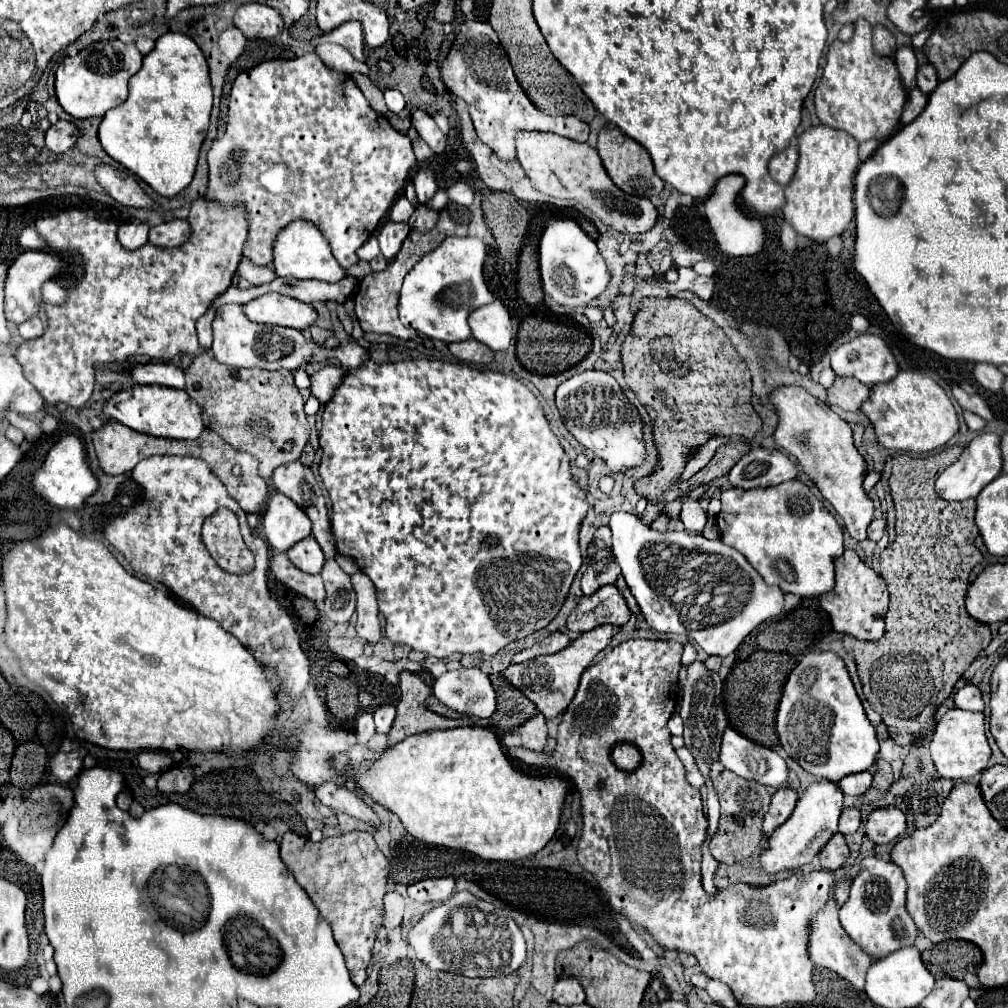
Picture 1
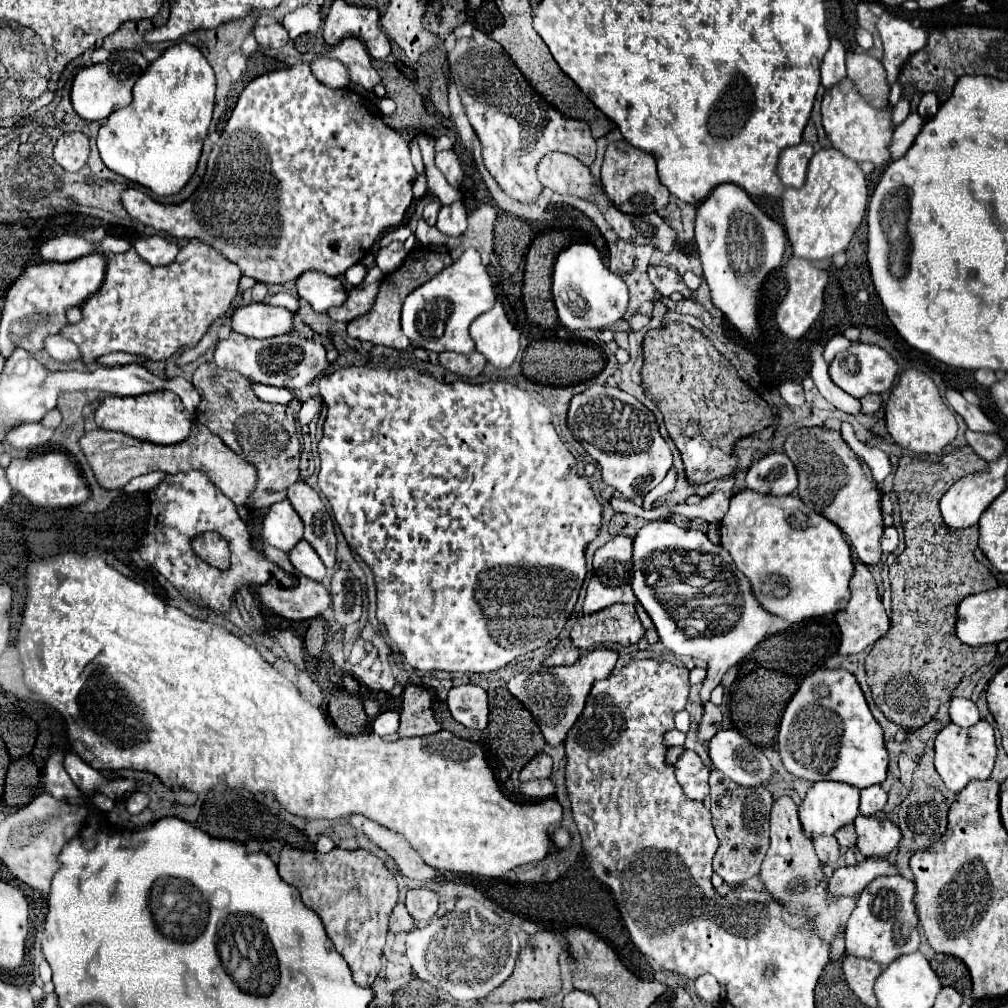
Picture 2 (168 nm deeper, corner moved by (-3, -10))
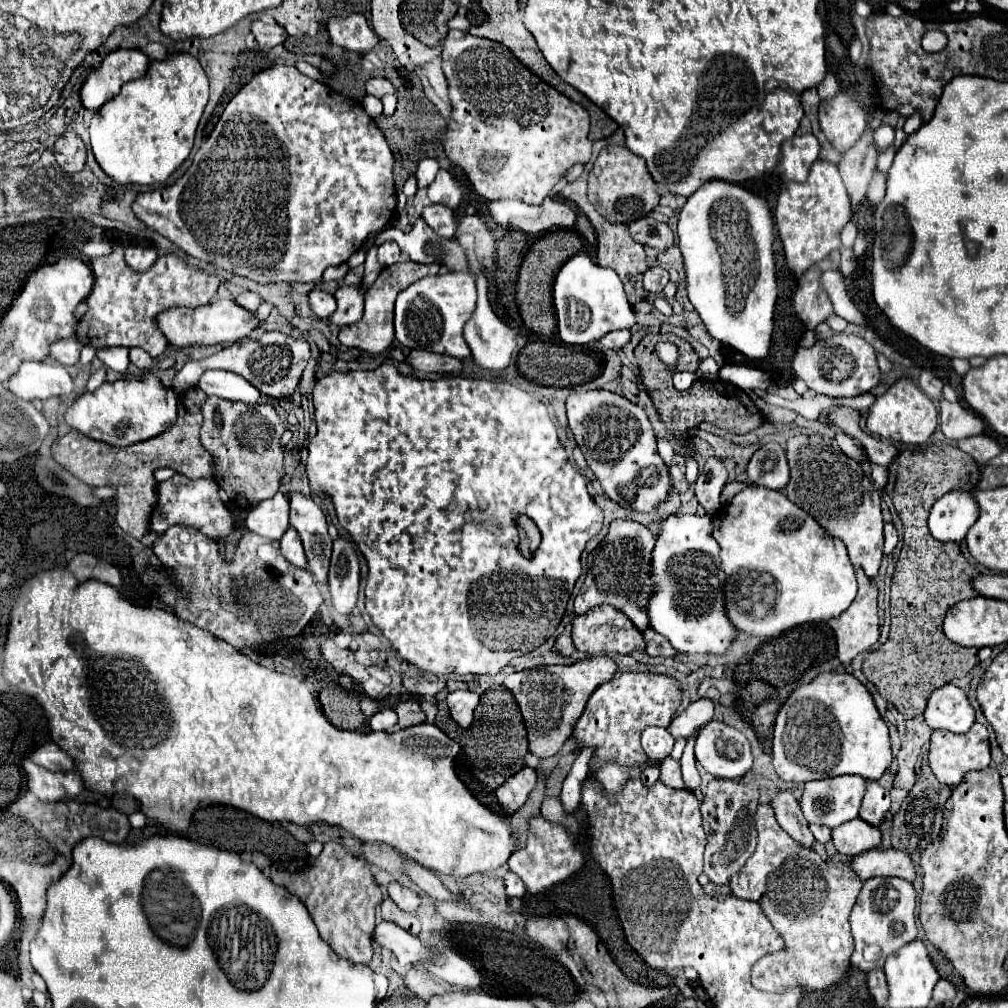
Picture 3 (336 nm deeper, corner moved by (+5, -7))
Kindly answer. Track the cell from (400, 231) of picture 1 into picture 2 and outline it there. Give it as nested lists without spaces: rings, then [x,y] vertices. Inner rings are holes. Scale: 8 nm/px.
[[[391,242],[389,246],[379,250],[379,254],[375,258],[375,264],[383,270],[383,274],[391,274],[393,270],[397,270],[403,264],[403,258],[405,258],[403,244],[401,242]]]

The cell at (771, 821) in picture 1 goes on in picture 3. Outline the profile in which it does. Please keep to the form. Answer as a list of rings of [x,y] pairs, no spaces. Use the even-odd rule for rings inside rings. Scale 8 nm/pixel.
[[[759,805],[755,813],[755,829],[757,829],[757,849],[747,859],[743,869],[731,877],[729,887],[733,895],[756,901],[761,905],[763,913],[775,927],[775,931],[783,937],[785,947],[783,951],[771,953],[763,959],[759,959],[753,965],[751,983],[753,987],[761,991],[771,993],[783,993],[785,989],[801,987],[805,991],[825,991],[839,985],[851,967],[851,953],[853,953],[853,937],[851,937],[851,925],[849,915],[855,905],[855,899],[861,891],[863,881],[857,877],[857,873],[851,869],[849,861],[843,861],[839,865],[827,863],[821,859],[821,855],[809,847],[799,845],[793,841],[775,821],[775,813],[771,811],[771,805]]]

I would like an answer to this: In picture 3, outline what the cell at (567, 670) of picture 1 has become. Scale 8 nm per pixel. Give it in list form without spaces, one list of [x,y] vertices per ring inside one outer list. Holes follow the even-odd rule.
[[[591,657],[585,661],[577,661],[573,665],[551,665],[551,667],[535,667],[519,673],[511,673],[505,677],[505,687],[515,695],[529,739],[529,753],[539,759],[553,757],[561,751],[565,741],[571,737],[575,721],[581,717],[591,693],[611,681],[617,673],[617,665],[611,657]]]

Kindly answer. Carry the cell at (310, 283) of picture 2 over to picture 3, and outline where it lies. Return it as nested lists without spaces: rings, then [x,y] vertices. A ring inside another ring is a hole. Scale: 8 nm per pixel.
[[[313,289],[309,293],[309,307],[319,319],[327,319],[335,311],[335,299],[333,299],[333,295],[329,295],[325,291]]]

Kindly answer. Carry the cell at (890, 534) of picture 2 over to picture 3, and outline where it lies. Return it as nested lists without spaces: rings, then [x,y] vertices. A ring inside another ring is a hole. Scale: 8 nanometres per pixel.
[[[885,523],[885,555],[891,555],[897,545],[897,529],[893,523]]]

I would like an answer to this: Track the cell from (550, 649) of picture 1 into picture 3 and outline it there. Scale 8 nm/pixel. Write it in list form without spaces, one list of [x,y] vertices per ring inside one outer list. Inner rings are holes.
[[[567,627],[567,629],[559,635],[555,647],[557,647],[557,651],[559,651],[563,657],[569,657],[569,655],[575,651],[575,645],[573,645],[573,641],[571,641],[571,627]]]

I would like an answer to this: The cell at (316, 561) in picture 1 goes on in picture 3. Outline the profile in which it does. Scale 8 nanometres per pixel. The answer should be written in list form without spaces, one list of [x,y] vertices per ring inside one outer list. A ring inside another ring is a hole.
[[[289,527],[283,537],[281,537],[281,553],[285,555],[287,561],[291,561],[295,567],[307,567],[307,559],[305,559],[305,553],[303,553],[303,545],[301,545],[301,539],[299,539],[299,533]]]

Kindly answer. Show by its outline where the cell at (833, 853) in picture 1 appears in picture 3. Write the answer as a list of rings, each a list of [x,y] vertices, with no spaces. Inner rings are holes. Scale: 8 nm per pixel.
[[[781,791],[777,793],[769,805],[773,807],[775,811],[775,819],[777,823],[781,825],[781,829],[785,833],[789,833],[797,843],[801,845],[807,845],[811,847],[815,843],[809,827],[807,827],[807,821],[801,813],[801,807],[799,807],[799,801],[795,799],[795,795],[791,791]]]

